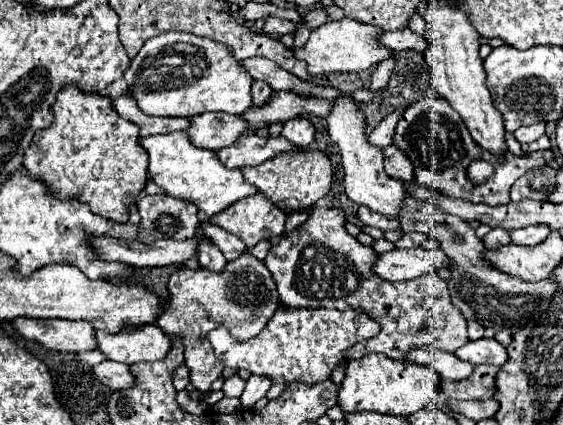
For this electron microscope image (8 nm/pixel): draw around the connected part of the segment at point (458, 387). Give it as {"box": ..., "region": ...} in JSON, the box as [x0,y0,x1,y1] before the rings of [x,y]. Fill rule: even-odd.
{"box":[441,365,499,399],"region":[[[477,365],[473,373],[461,381],[441,381],[441,391],[453,399],[489,399],[495,395],[495,375],[499,367],[495,365]]]}

